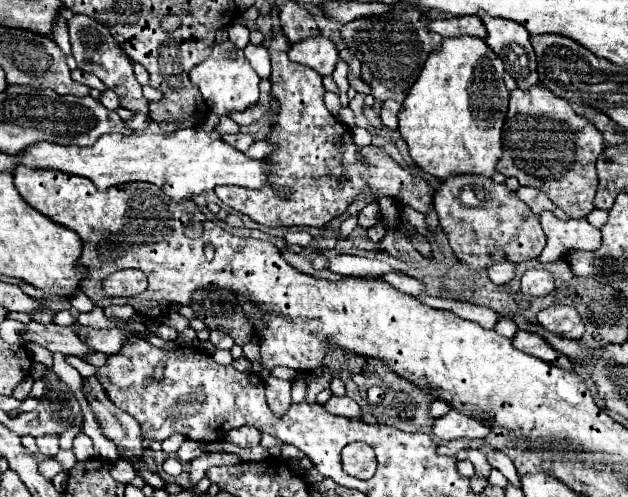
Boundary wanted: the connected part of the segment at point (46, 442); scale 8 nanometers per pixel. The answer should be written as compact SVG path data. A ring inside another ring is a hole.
M42 436L36 440L40 452L58 452L58 438L56 436Z

